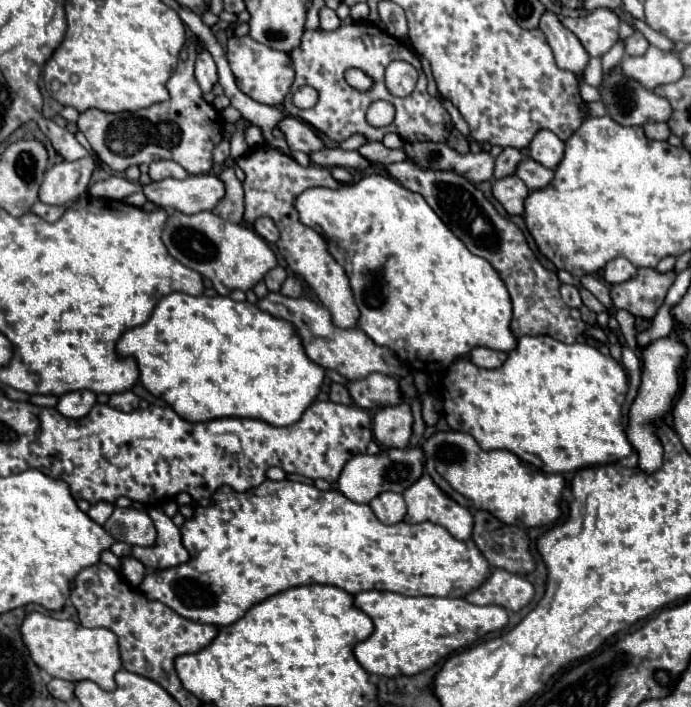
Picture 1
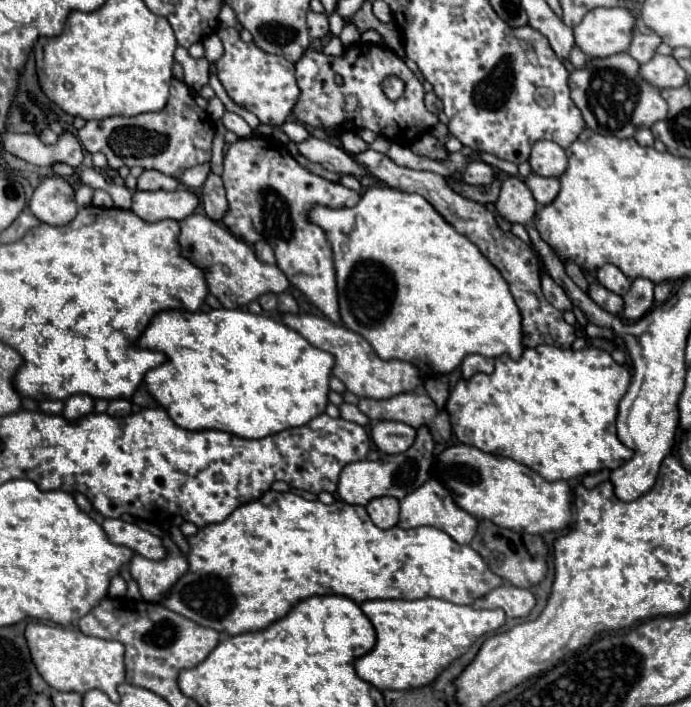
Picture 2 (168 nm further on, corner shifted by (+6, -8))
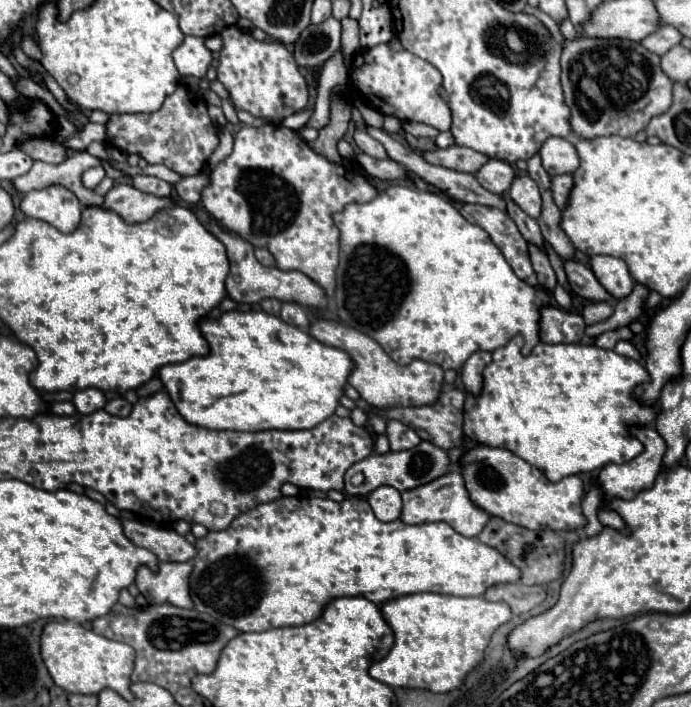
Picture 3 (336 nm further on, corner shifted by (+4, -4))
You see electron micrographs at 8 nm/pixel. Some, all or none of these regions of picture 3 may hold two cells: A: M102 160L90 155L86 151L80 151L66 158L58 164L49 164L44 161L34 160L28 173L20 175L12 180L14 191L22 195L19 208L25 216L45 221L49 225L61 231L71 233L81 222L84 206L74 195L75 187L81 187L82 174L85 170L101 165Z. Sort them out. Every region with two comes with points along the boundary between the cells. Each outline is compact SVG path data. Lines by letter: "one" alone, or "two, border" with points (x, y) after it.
A: two, border (73, 193), (61, 184), (51, 184), (44, 188), (29, 190), (22, 195)

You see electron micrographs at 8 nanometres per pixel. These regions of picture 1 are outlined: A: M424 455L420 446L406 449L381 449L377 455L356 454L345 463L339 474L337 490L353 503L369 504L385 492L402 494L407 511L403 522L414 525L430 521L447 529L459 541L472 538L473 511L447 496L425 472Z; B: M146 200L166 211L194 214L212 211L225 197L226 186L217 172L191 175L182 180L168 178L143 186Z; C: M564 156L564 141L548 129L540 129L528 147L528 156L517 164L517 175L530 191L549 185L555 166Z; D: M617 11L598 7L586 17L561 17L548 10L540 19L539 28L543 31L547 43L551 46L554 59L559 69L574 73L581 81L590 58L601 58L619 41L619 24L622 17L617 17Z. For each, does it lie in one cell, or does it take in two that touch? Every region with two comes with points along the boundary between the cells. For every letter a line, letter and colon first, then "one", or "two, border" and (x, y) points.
A: two, border (424, 471), (414, 482), (402, 494)
B: one
C: two, border (527, 157), (540, 163), (553, 170)
D: two, border (560, 18), (560, 22), (579, 41), (590, 57)

